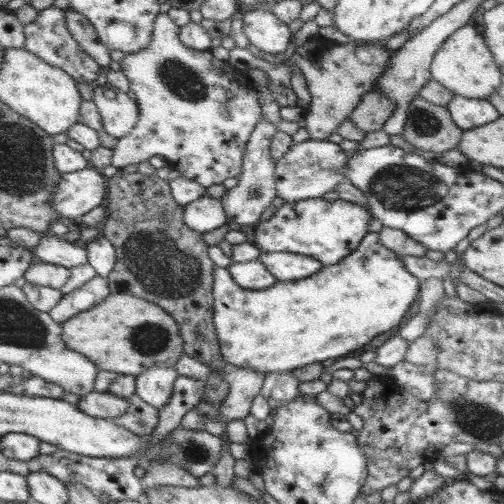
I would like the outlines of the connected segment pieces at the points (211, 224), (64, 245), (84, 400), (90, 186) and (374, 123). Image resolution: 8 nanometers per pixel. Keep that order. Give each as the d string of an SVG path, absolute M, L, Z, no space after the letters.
M205 193L202 198L190 202L184 207L184 224L194 232L210 232L227 223L224 206L220 199Z
M55 234L42 236L40 242L35 246L36 254L42 262L48 262L65 268L84 265L88 263L87 249L81 243L71 243L65 238Z
M92 391L80 398L75 405L78 410L93 416L105 419L119 418L128 410L128 398L110 394L108 391Z
M86 167L79 171L61 173L52 195L52 208L63 221L72 225L74 219L104 204L106 196L106 176L96 168Z
M374 89L362 96L349 117L366 134L381 130L394 113L394 108L394 101L384 91Z

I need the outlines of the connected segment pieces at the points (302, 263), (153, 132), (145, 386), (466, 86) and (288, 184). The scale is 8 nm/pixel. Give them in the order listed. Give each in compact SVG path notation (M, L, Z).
M261 252L257 260L264 264L276 280L300 280L318 273L323 265L309 256L291 252Z
M158 14L153 25L153 34L151 44L145 47L136 55L132 53L126 54L124 59L120 61L122 71L129 80L129 89L134 92L134 98L138 103L139 108L139 122L137 126L123 138L118 139L116 146L113 148L112 158L110 164L119 170L130 166L130 164L140 164L152 158L152 156L162 156L167 164L180 172L183 177L189 178L194 182L208 188L211 184L222 184L226 178L238 178L240 171L242 171L242 163L244 162L244 153L248 139L252 135L256 124L262 120L260 101L257 97L257 86L247 76L245 72L240 72L233 68L227 61L222 62L214 58L214 56L207 51L198 51L192 48L184 47L179 40L179 27L167 16L167 14Z
M154 365L136 377L136 392L142 400L162 409L173 393L178 372L174 366Z
M469 25L458 28L450 37L447 37L441 48L433 55L429 71L432 79L440 82L454 95L464 96L464 98L488 101L490 95L502 84L500 78L503 74L484 45L481 34Z
M306 140L293 143L288 152L276 162L276 194L285 202L320 198L347 180L344 168L348 152L328 140Z

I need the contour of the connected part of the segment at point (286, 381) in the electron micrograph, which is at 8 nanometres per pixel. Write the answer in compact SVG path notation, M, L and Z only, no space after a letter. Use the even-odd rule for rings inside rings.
M292 371L270 372L264 377L261 395L268 401L270 408L278 408L301 395L300 382Z

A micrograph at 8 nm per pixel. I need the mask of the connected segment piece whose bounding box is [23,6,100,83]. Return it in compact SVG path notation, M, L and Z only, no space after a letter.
M54 6L39 12L38 19L33 24L23 28L25 50L38 56L47 64L64 70L76 82L94 82L100 74L100 66L77 44L75 38L68 31L65 17L65 11Z

